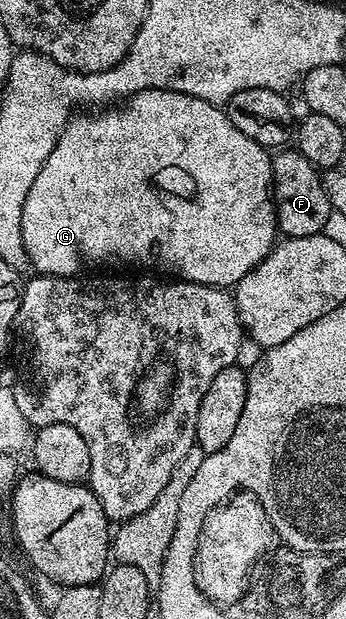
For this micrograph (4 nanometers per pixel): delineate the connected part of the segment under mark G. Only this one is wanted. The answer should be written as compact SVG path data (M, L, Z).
M148 88L128 97L120 106L101 110L98 116L77 114L65 125L55 150L43 162L39 178L31 182L23 202L23 246L27 246L29 263L43 276L75 276L84 273L88 264L134 264L137 270L152 270L169 278L206 284L212 288L232 289L273 249L279 236L277 210L273 202L273 162L259 142L247 138L225 112L224 107L166 88Z

